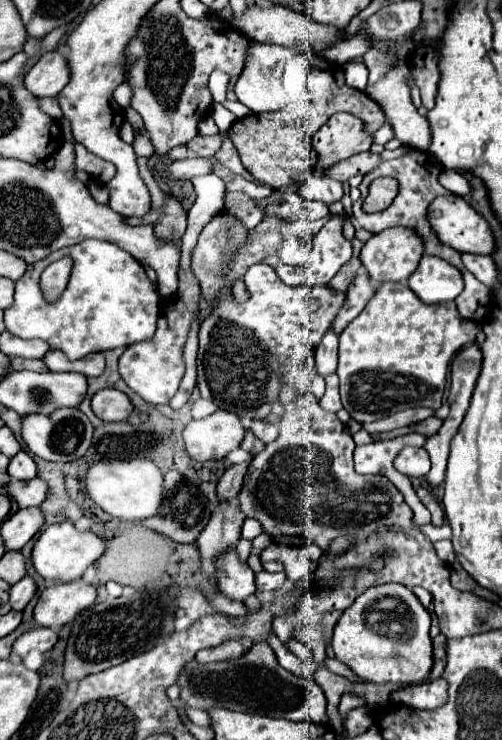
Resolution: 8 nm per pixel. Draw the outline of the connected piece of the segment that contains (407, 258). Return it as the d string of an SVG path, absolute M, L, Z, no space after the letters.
M408 227L384 229L382 233L372 235L360 251L360 261L362 261L364 269L368 271L368 277L374 283L386 283L386 281L400 283L400 281L406 281L414 273L414 269L418 267L420 257L422 257L422 239Z

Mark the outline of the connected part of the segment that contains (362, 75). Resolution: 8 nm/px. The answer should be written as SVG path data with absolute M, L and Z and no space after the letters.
M362 61L346 63L344 73L346 73L346 85L350 85L352 89L362 91L368 85L368 69Z

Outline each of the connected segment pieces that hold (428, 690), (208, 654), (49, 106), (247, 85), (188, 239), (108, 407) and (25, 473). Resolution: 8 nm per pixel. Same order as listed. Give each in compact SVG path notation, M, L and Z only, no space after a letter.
M440 677L440 679L434 679L434 681L424 683L424 685L414 685L410 689L394 691L392 699L402 701L406 705L412 705L414 709L430 711L430 709L442 707L446 703L446 693L448 693L448 685Z
M246 637L240 639L230 639L222 645L210 647L210 649L202 649L196 653L196 659L200 663L212 663L212 661L224 661L224 659L236 659L242 653L246 653L252 647L252 641Z
M38 99L38 103L40 103L42 111L46 111L50 117L54 117L58 121L62 119L62 111L60 111L60 105L56 99Z
M250 41L246 51L246 65L234 85L234 93L242 105L252 109L254 113L266 113L266 111L278 111L286 105L284 93L282 93L282 73L284 73L284 55L288 51L302 53L301 51L287 49L278 45L264 45Z
M202 175L202 177L192 177L190 179L196 191L196 203L192 205L190 213L188 213L188 229L182 237L182 257L180 257L180 271L188 271L190 269L190 261L192 261L192 251L198 239L200 229L224 209L224 193L226 187L224 183L214 175Z
M114 387L102 389L102 391L98 391L92 397L92 411L94 411L94 415L98 419L106 421L106 423L126 421L130 417L132 409L134 407L132 407L130 399L122 391L118 391Z
M20 451L16 457L12 457L12 461L8 465L8 475L12 479L22 479L24 481L24 479L34 479L38 475L38 469L36 469L34 459L28 453Z

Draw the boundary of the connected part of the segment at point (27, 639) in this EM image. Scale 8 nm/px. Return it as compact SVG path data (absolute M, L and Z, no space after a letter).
M36 627L36 629L30 629L26 631L24 635L20 635L12 647L12 651L18 655L18 657L24 657L28 651L36 649L36 651L50 651L58 641L58 635L54 629L48 629L48 627Z

